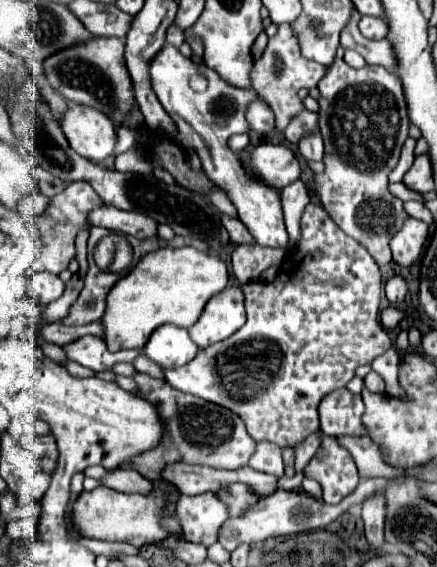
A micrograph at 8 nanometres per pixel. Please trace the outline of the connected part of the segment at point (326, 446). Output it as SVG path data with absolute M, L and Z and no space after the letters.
M321 432L321 438L321 447L308 469L310 477L314 477L320 485L326 485L322 489L324 503L336 505L348 495L346 485L358 485L358 469L350 453L346 453L334 437Z

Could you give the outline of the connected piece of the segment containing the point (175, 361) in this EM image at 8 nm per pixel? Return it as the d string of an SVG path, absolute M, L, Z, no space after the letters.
M176 325L158 327L148 343L142 347L142 355L160 365L162 369L176 369L194 359L198 347L190 341L186 329Z

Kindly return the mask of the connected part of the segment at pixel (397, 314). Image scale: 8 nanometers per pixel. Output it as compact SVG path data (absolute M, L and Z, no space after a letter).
M389 305L380 314L384 328L394 329L403 320L405 313L399 307Z

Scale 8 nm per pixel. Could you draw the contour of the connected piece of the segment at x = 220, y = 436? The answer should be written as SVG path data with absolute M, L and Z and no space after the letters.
M138 373L134 381L140 387L140 395L144 399L150 399L152 405L156 405L160 419L166 427L166 433L164 433L160 447L142 453L142 459L136 457L124 463L132 463L138 473L142 473L144 477L150 477L150 481L156 481L156 483L160 481L160 471L164 469L164 465L174 463L174 461L210 465L214 469L240 469L248 465L250 457L256 451L256 441L248 435L244 421L236 413L220 405L208 403L200 397L186 395L166 385L166 381L152 379L144 373Z

